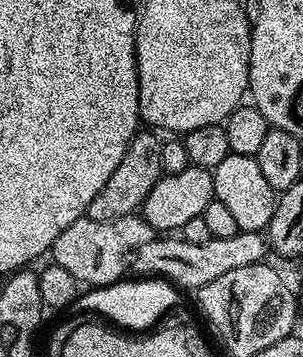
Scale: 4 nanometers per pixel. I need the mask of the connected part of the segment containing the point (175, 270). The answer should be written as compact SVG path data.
M239 231L232 238L212 238L203 243L188 242L181 238L155 238L138 248L132 264L142 271L139 273L162 277L179 289L197 290L208 282L216 282L216 278L220 278L220 274L228 274L228 270L240 270L240 266L261 264L267 259L266 256L268 240L263 233Z

